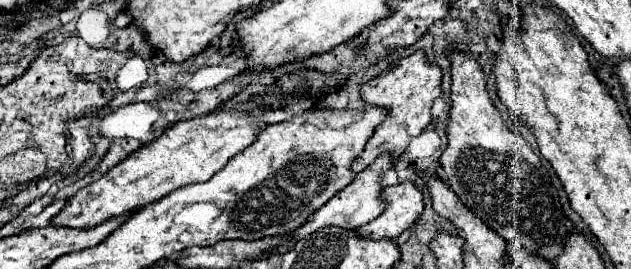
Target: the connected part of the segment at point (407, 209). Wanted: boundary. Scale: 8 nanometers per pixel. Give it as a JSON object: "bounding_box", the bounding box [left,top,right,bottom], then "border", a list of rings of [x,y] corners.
{"bounding_box":[356,181,424,239],"border":[[[412,181],[396,183],[392,187],[384,189],[384,199],[388,201],[388,207],[380,217],[370,221],[368,225],[356,229],[360,237],[366,239],[396,239],[402,231],[410,229],[414,221],[424,211],[424,197],[416,189]]]}

